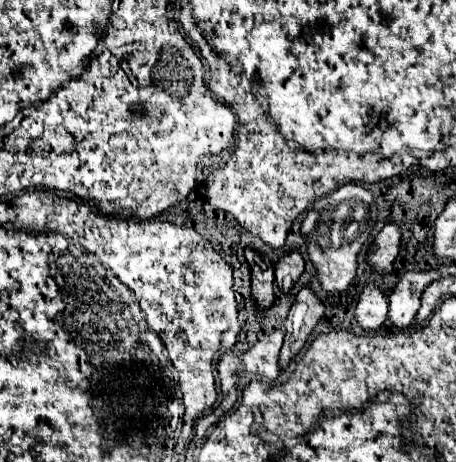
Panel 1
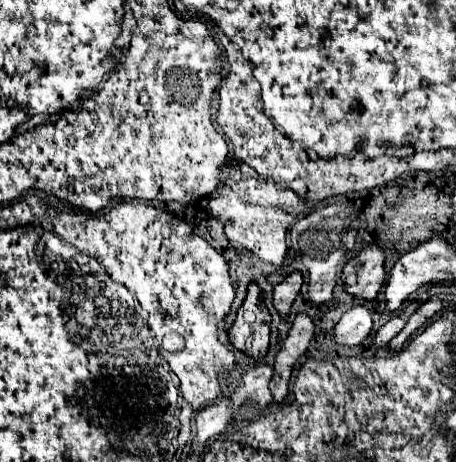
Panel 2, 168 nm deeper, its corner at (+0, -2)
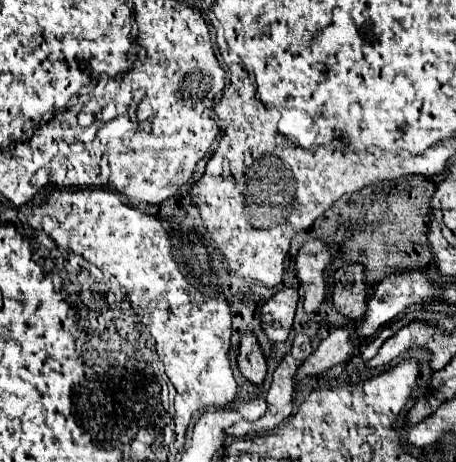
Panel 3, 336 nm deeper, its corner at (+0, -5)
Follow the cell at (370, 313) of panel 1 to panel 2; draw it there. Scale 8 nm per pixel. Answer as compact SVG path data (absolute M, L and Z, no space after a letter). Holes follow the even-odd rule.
M354 306L348 310L334 328L334 340L340 346L358 346L372 332L372 316L366 306Z

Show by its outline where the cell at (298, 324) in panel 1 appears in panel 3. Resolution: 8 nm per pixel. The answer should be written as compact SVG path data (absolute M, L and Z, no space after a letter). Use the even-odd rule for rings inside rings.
M298 333L290 353L282 359L278 369L274 371L272 385L266 393L266 413L256 421L256 431L274 429L292 413L292 391L294 391L294 373L312 353L312 345L308 335Z

